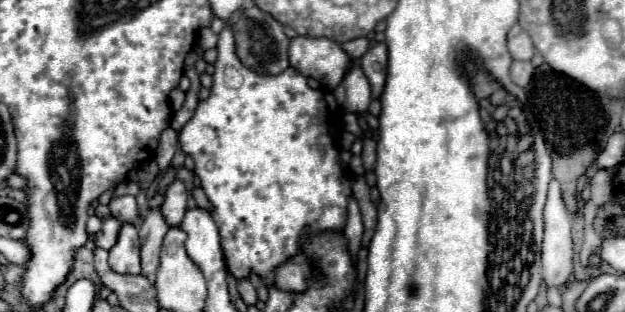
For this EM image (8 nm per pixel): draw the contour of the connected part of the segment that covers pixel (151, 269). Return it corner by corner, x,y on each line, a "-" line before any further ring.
151,209
145,219
143,225
139,225
139,239
141,239
141,265
143,271
141,275
145,275
147,279
155,281
157,275
157,267
159,267
159,251
161,251
161,243
165,233
169,231
169,225
165,221
165,217
161,215
161,209

